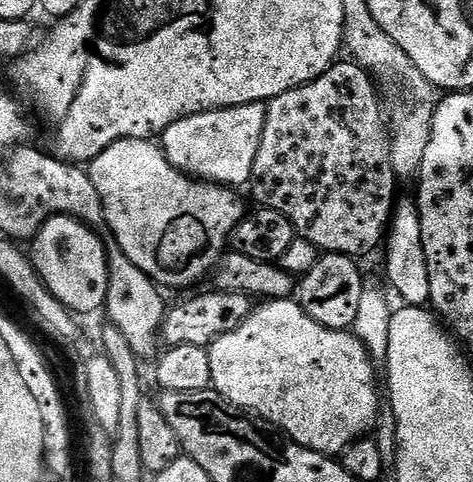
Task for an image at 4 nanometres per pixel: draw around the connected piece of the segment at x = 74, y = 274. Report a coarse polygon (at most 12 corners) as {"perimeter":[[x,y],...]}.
{"perimeter":[[72,215],[33,240],[35,270],[68,311],[107,301],[107,245]]}

